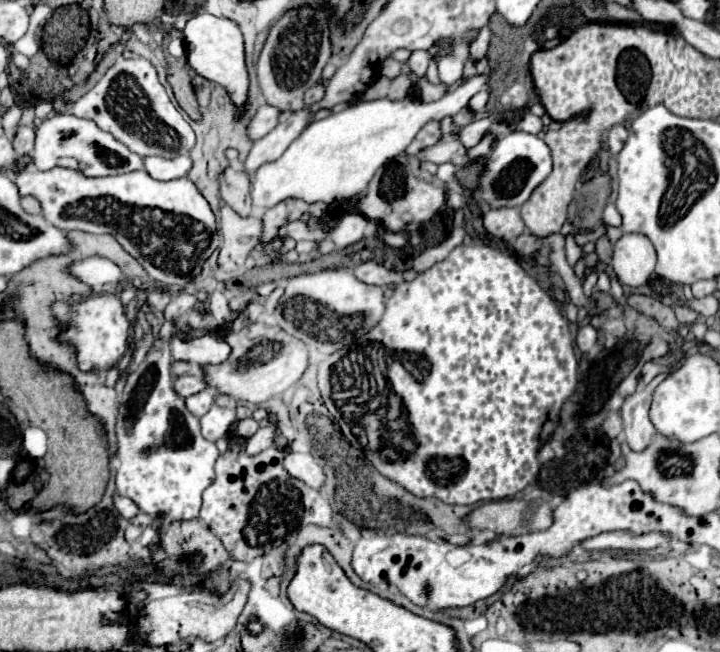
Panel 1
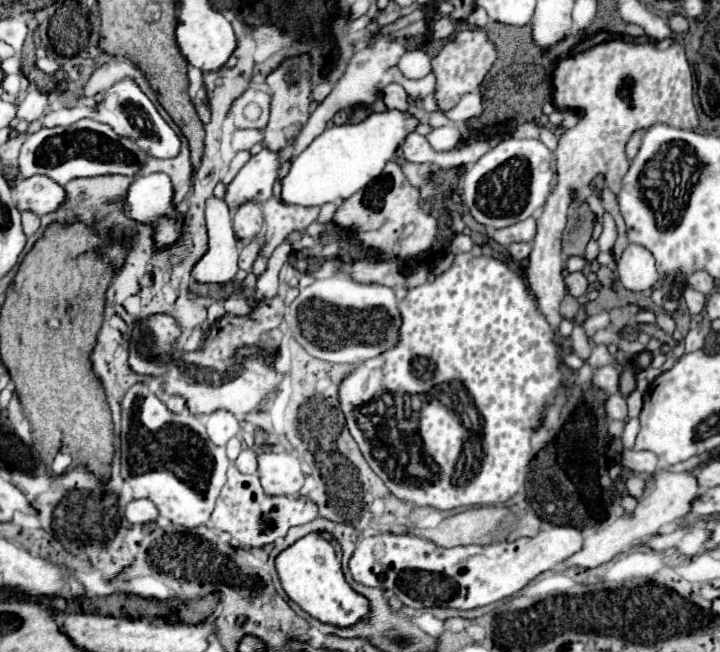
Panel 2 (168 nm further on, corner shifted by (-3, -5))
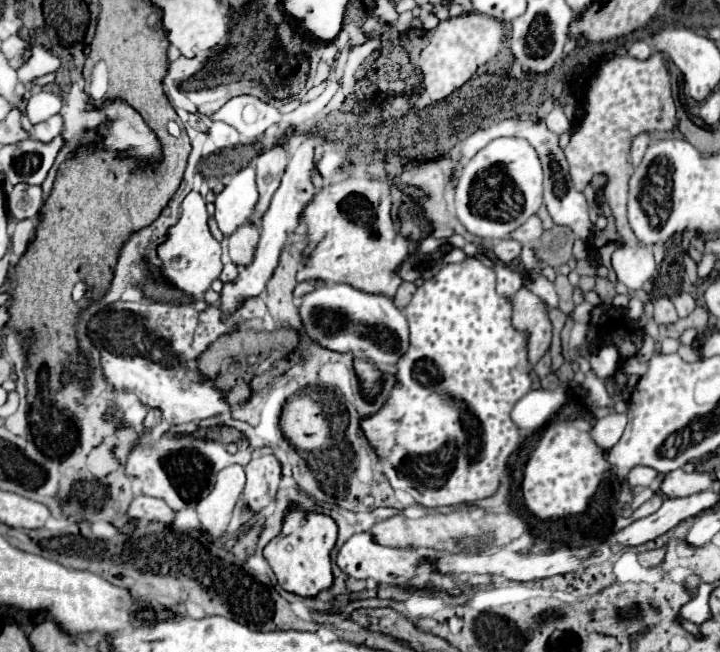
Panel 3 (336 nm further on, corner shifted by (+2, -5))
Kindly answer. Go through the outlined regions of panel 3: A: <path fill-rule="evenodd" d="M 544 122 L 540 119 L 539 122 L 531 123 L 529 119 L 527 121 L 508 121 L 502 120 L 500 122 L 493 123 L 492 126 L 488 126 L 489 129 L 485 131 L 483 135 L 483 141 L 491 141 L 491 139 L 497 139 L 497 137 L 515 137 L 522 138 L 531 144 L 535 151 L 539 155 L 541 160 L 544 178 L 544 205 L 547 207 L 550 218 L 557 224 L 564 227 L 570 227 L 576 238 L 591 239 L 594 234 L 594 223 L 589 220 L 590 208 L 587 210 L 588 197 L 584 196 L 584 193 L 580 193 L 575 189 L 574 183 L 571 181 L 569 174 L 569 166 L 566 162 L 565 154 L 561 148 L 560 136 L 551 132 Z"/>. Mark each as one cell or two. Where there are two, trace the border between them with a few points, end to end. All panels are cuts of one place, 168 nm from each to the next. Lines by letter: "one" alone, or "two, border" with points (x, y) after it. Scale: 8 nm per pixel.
A: one

